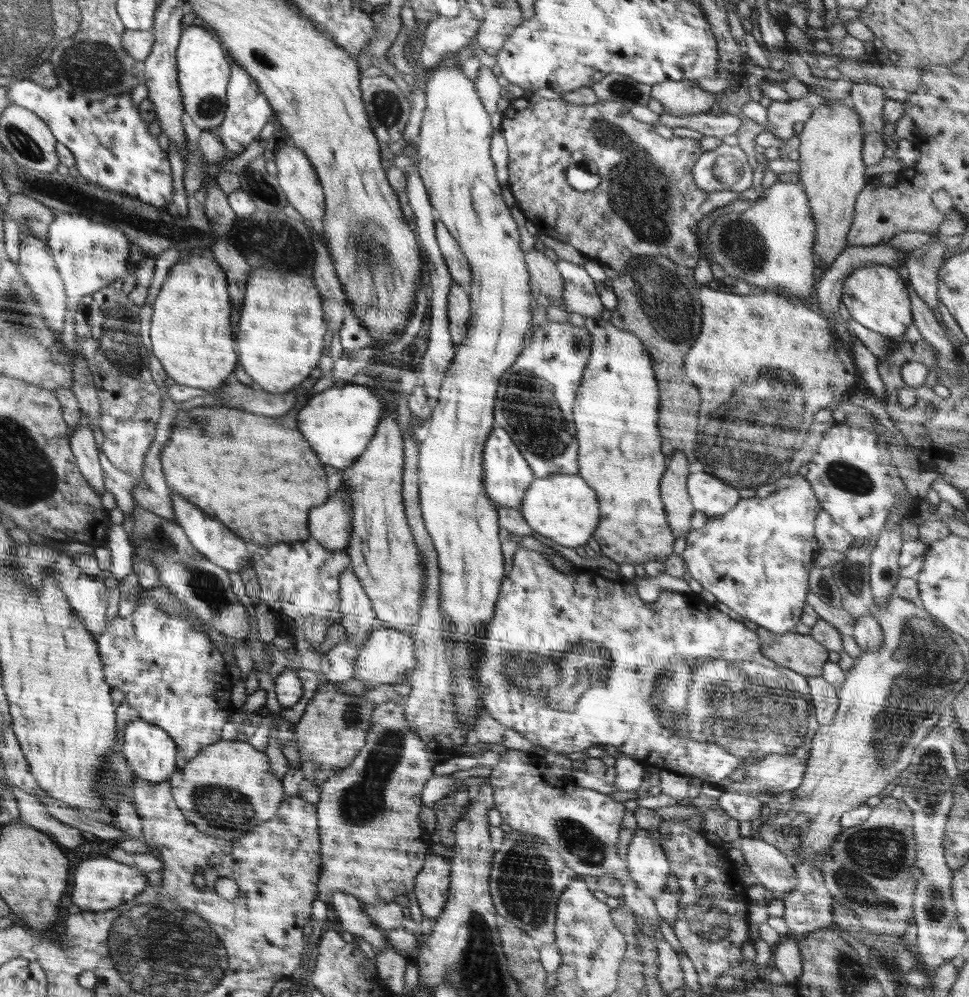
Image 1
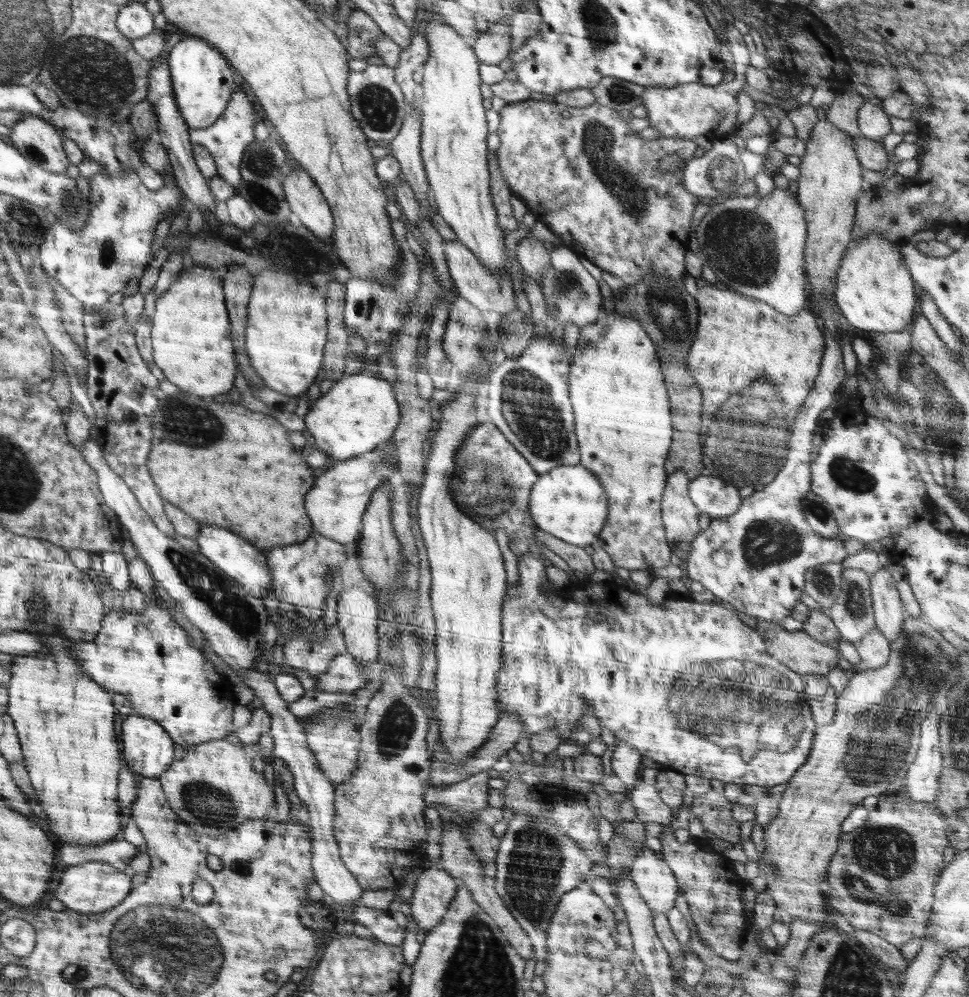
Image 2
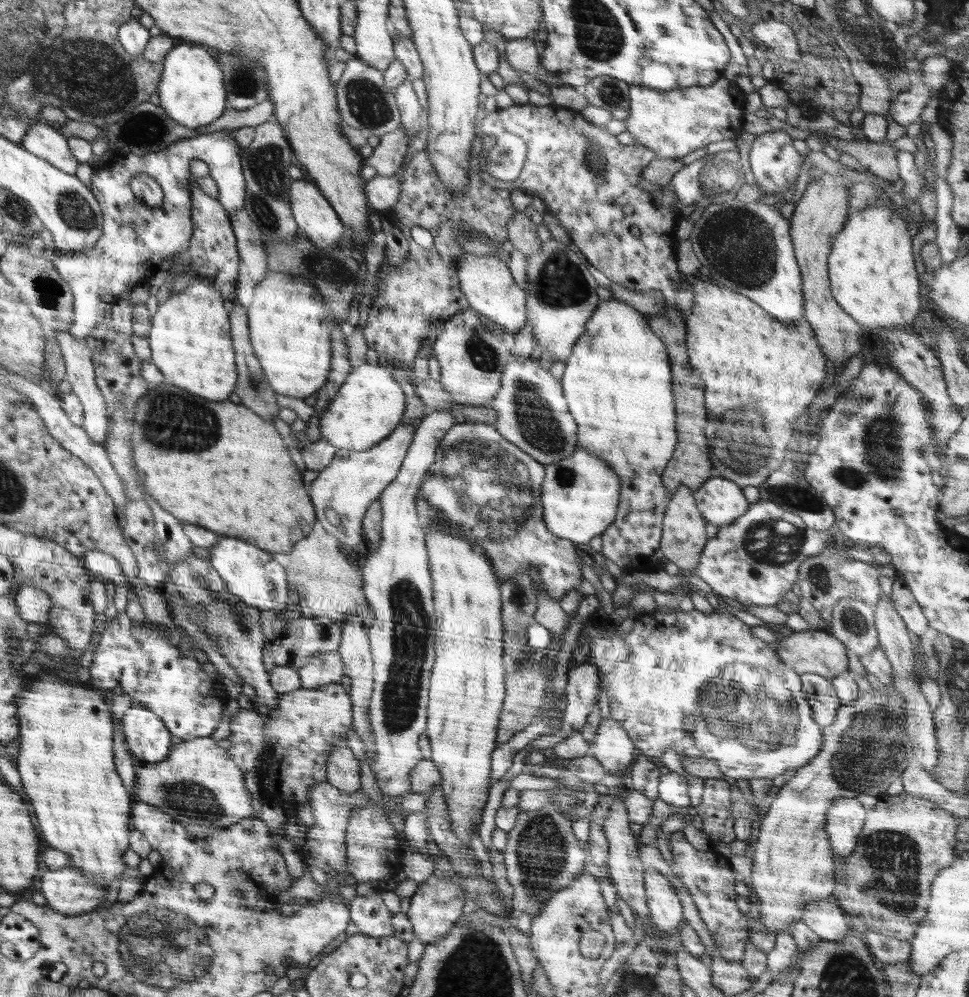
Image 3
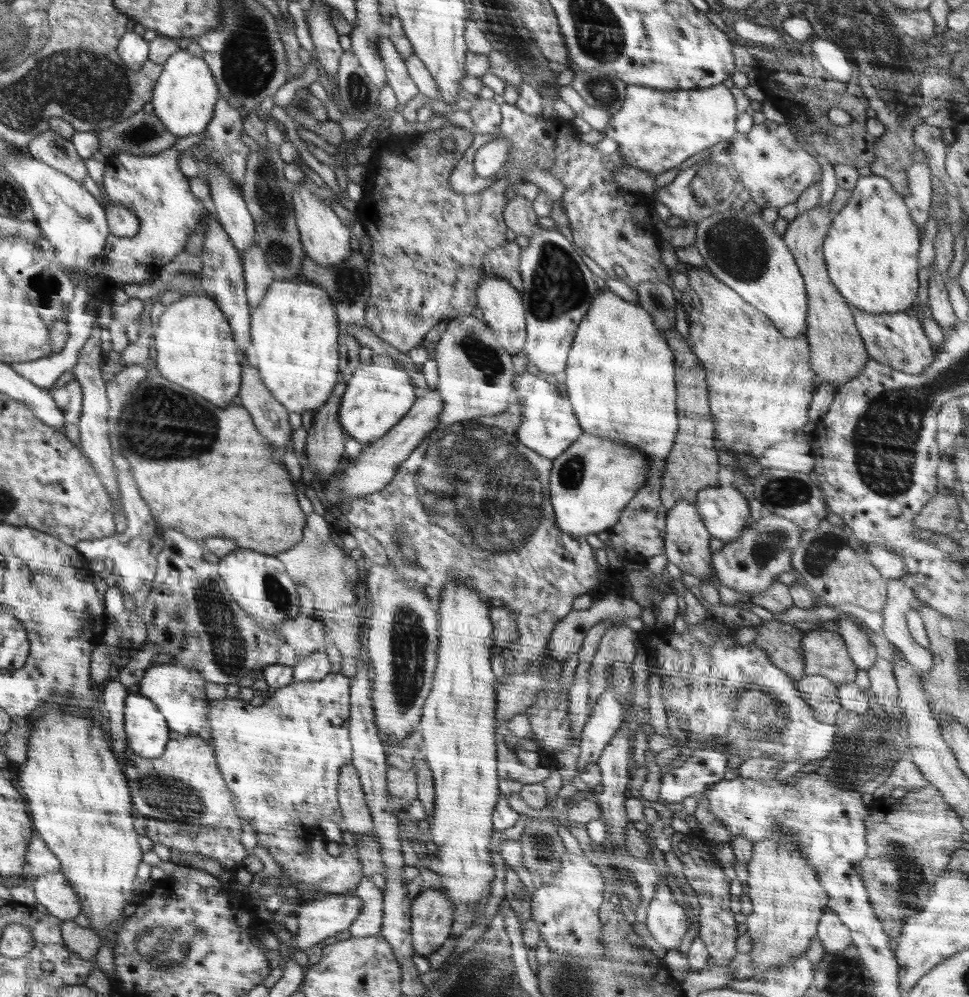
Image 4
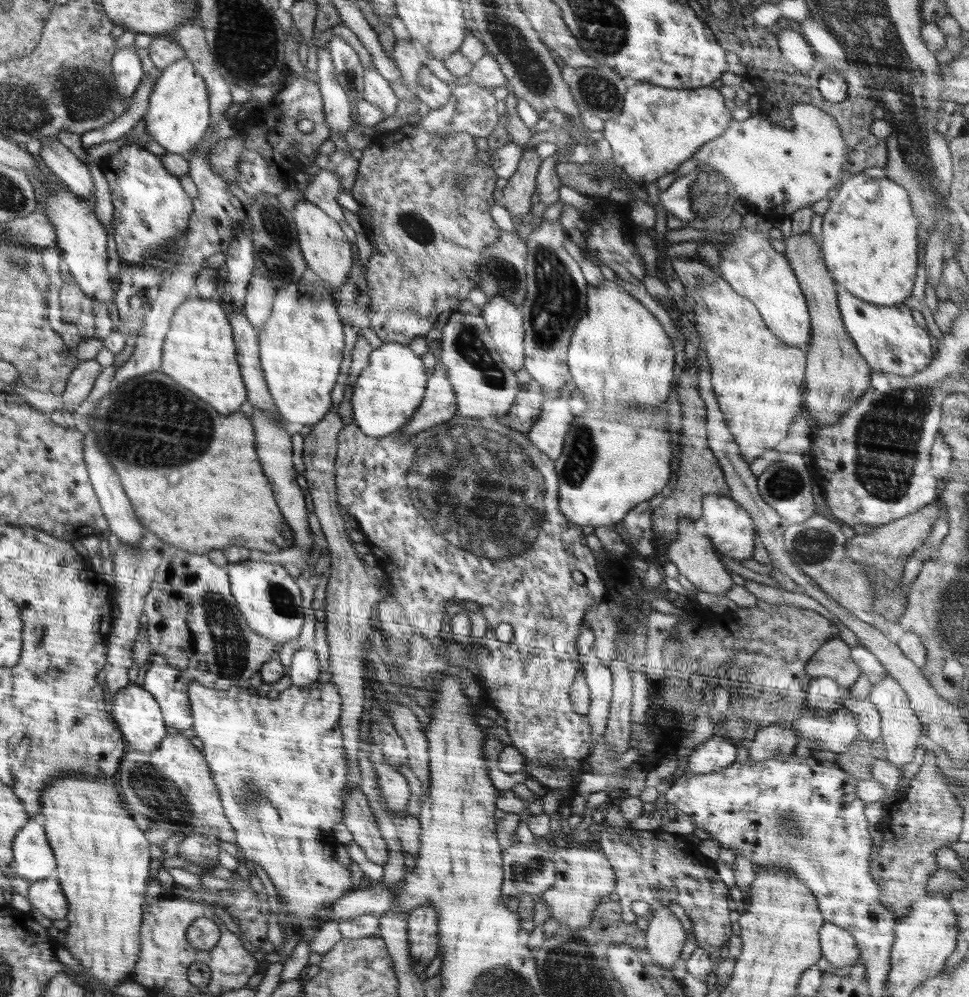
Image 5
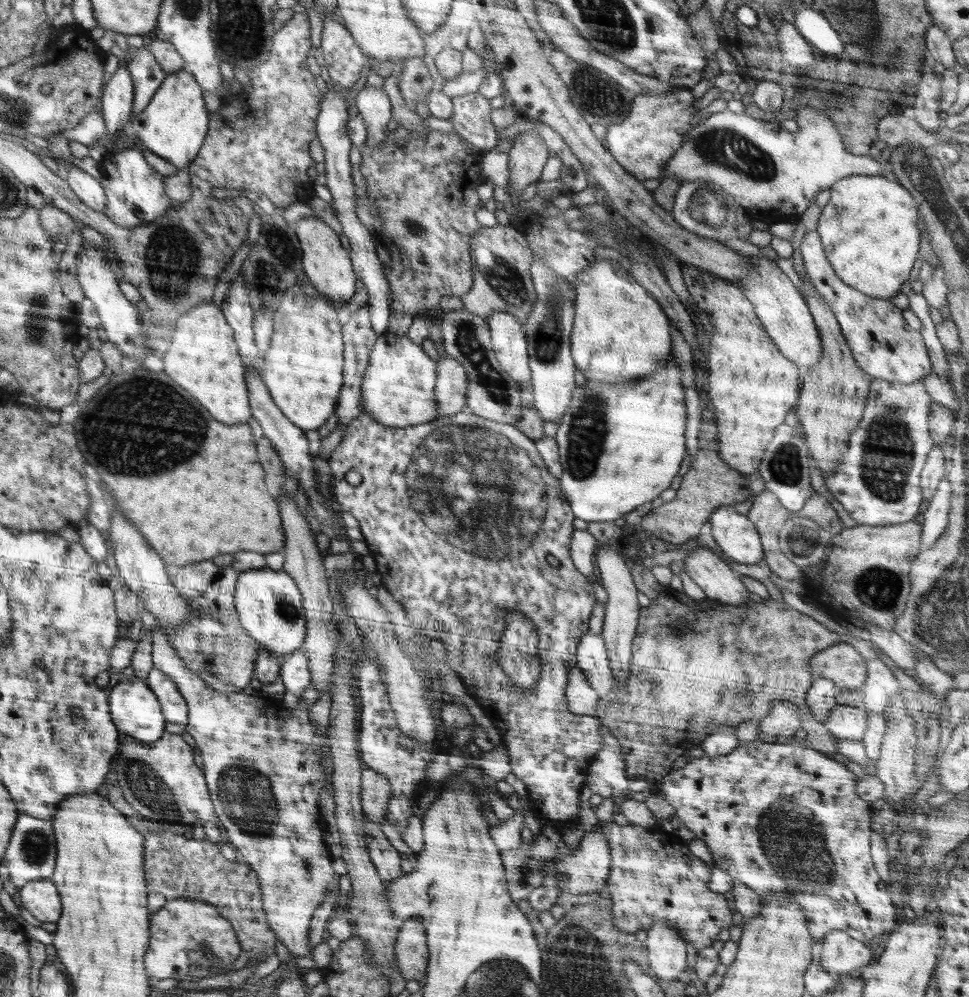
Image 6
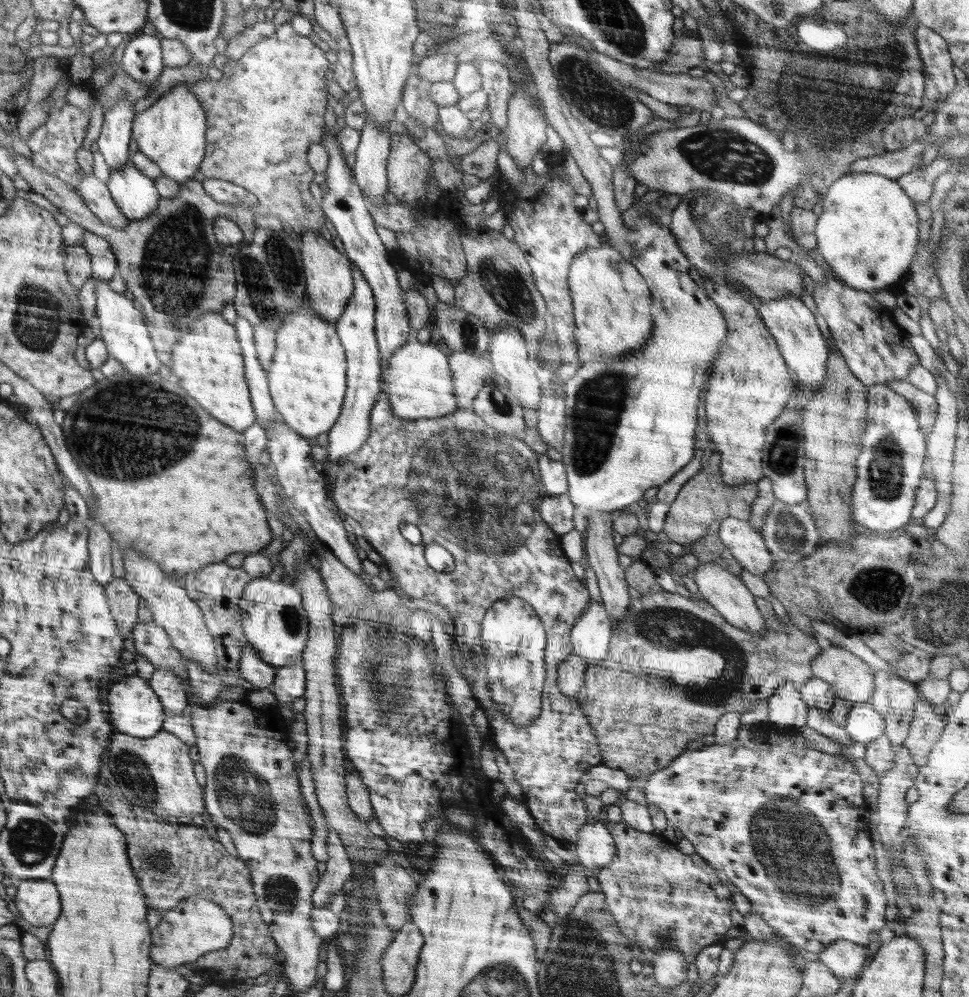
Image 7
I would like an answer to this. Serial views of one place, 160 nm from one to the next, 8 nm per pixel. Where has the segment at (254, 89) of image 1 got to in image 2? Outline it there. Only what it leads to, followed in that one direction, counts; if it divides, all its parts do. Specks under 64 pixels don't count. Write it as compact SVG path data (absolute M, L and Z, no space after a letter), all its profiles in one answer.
M238 89L230 97L228 108L212 126L203 129L190 129L188 132L190 144L202 146L208 150L216 163L216 176L228 181L228 184L235 188L235 192L237 186L242 182L240 166L240 160L244 160L242 154L245 154L248 147L254 144L254 126L256 126L256 112L254 110L256 108L250 102L248 94L244 90Z

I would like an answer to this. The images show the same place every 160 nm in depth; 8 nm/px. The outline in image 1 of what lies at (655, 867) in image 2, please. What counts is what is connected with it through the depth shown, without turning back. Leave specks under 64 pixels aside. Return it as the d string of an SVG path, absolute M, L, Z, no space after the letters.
M641 827L635 830L625 861L630 876L647 895L656 898L667 888L667 878L671 872L669 858L651 837L650 831Z

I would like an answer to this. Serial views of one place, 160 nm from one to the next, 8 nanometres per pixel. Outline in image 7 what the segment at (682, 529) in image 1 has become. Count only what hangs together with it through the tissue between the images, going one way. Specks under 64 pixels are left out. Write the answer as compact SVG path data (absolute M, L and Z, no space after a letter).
M714 563L699 564L691 576L696 582L700 594L704 596L704 600L708 601L728 624L753 635L761 637L765 635L766 628L768 628L766 619L756 607L754 595L746 588L742 579Z

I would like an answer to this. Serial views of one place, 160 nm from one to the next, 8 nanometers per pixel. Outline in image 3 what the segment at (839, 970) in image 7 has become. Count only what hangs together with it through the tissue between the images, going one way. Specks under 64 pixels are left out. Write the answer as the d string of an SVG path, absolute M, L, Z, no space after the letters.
M834 899L807 902L805 911L801 914L801 921L808 928L821 939L832 942L852 933L848 920L849 917Z

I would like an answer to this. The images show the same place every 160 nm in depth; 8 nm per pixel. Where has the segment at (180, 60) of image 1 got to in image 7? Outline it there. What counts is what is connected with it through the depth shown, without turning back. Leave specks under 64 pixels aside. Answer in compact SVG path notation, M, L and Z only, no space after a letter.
M178 82L166 95L162 95L149 108L133 117L131 135L138 143L142 154L146 154L176 182L188 181L196 174L206 154L206 115L201 102L184 82Z

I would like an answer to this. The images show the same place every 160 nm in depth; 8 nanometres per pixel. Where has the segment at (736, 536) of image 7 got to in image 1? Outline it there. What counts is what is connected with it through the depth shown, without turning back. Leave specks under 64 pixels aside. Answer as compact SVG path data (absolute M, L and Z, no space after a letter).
M704 471L688 475L687 492L694 509L708 518L727 514L741 500L738 489Z

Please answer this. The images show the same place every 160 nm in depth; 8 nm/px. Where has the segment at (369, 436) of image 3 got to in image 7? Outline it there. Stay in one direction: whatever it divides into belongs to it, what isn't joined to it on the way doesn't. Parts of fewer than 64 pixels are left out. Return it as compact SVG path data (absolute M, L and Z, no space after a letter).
M409 338L405 345L399 346L388 361L387 369L381 372L381 391L385 390L394 416L404 418L406 420L416 420L420 418L438 418L447 415L458 409L456 397L454 394L454 385L448 357L444 352L440 351L438 346L432 343L420 342L417 338Z

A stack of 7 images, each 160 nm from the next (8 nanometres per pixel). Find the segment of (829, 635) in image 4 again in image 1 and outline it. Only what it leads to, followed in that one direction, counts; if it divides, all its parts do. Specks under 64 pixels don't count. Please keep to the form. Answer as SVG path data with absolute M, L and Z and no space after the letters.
M759 627L759 650L778 666L784 666L805 677L821 676L823 664L828 661L828 650L809 635L790 631L776 635Z

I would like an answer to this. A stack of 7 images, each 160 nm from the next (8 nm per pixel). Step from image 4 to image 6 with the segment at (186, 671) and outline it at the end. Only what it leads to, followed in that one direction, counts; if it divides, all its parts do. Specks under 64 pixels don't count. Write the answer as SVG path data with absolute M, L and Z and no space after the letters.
M154 667L147 674L146 681L150 690L156 692L167 722L186 725L189 716L189 705L181 694L177 683L165 672Z

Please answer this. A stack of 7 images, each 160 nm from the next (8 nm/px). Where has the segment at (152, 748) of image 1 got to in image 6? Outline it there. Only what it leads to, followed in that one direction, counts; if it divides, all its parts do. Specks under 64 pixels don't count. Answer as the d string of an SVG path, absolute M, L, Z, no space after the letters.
M134 677L131 680L122 679L112 688L110 693L110 710L113 713L113 722L117 723L118 728L125 734L144 743L153 743L161 740L164 726L168 724L164 712L161 709L160 700L156 692L150 690L146 679Z

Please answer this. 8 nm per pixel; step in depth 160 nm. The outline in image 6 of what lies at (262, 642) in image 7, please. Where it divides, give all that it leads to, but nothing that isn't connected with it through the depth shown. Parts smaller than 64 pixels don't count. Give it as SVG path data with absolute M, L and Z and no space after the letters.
M267 567L262 569L247 570L242 573L238 581L238 610L242 614L241 626L246 626L250 634L262 644L263 648L272 651L278 656L285 657L293 653L304 640L305 608L302 608L300 588L296 588L296 581L289 574L276 571Z

